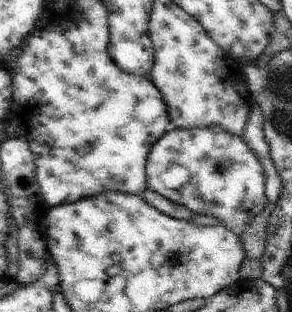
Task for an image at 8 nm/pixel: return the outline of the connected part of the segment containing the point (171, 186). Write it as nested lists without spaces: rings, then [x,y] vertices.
[[[220,124],[208,128],[190,128],[180,130],[174,128],[164,133],[152,146],[146,161],[147,188],[164,196],[176,204],[181,204],[195,212],[218,219],[224,228],[241,236],[243,230],[250,224],[266,204],[265,182],[266,172],[256,156],[256,152],[246,144],[240,136],[226,132]]]

